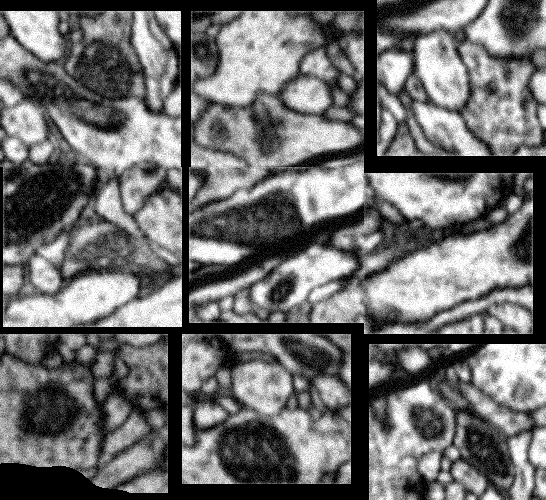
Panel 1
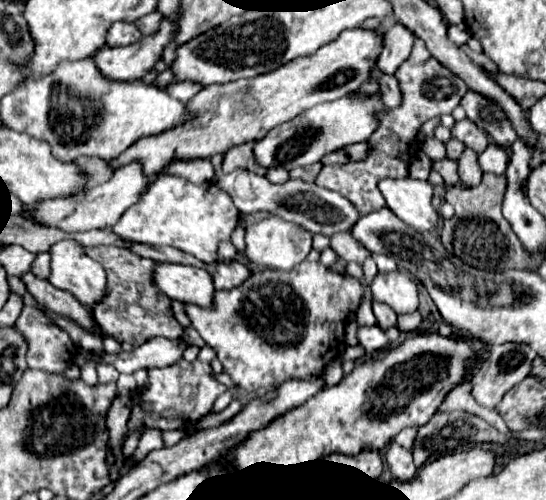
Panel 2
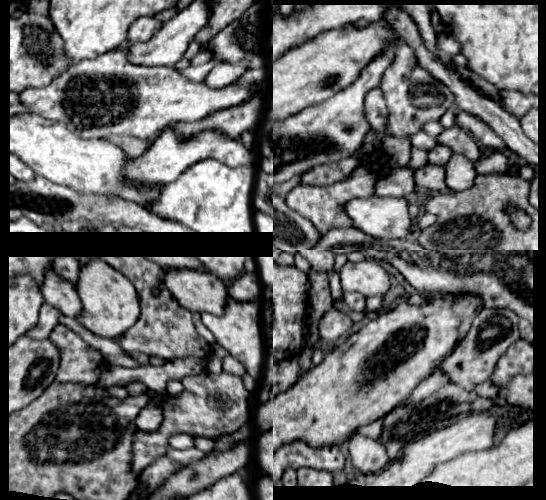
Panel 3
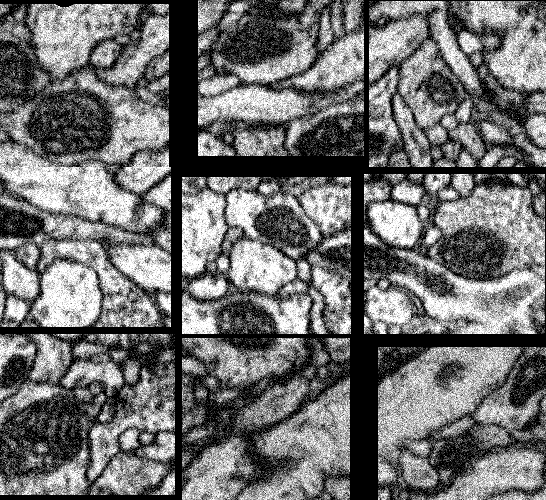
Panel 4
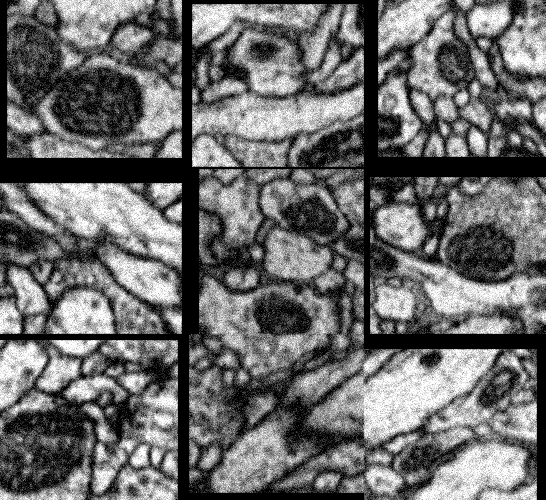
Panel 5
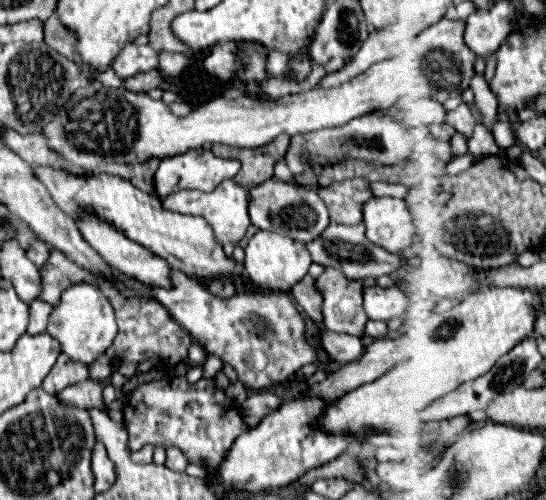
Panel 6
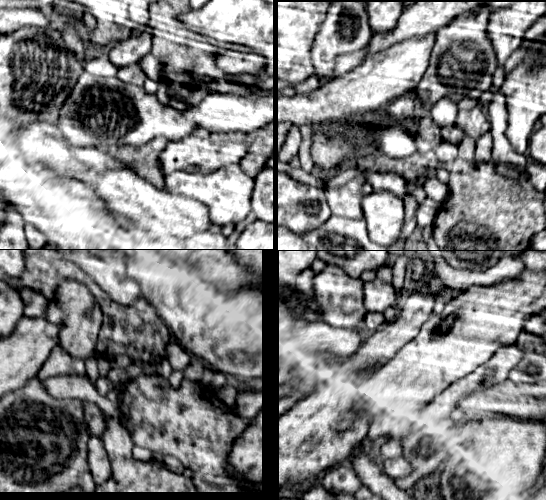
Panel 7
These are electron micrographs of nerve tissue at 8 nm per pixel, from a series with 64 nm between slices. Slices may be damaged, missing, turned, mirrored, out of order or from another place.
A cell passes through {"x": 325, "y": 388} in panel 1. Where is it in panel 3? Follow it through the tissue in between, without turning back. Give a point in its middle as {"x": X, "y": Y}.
{"x": 322, "y": 260}

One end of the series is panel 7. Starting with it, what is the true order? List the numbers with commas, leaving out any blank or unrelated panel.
7, 6, 5, 4, 3, 2, 1

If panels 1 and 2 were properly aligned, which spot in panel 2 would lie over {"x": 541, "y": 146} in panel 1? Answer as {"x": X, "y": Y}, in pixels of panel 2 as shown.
{"x": 178, "y": 336}

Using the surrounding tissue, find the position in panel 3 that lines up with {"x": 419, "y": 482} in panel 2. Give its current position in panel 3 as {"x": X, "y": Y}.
{"x": 394, "y": 469}

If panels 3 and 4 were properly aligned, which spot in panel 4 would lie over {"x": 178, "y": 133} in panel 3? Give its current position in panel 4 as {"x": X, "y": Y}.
{"x": 139, "y": 157}

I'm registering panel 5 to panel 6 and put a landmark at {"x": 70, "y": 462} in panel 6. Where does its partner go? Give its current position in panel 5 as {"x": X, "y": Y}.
{"x": 64, "y": 462}

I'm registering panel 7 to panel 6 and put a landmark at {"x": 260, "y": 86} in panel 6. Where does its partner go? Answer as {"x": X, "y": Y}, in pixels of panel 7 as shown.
{"x": 252, "y": 79}

